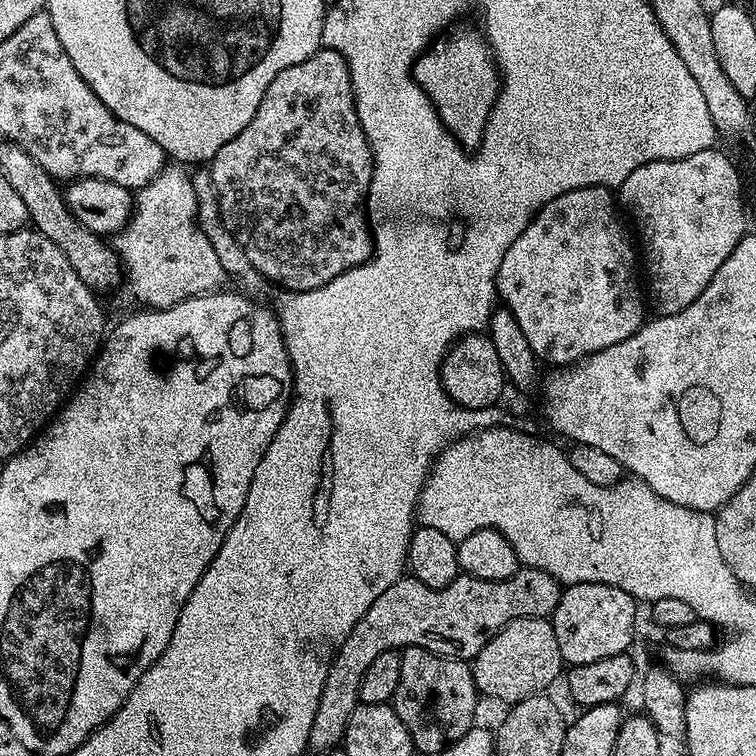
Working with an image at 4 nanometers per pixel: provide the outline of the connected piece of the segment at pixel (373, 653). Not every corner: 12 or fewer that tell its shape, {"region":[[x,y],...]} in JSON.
{"region":[[411,578],[374,598],[331,657],[308,748],[343,741],[378,654],[471,661],[510,622],[551,617],[560,581]]}

